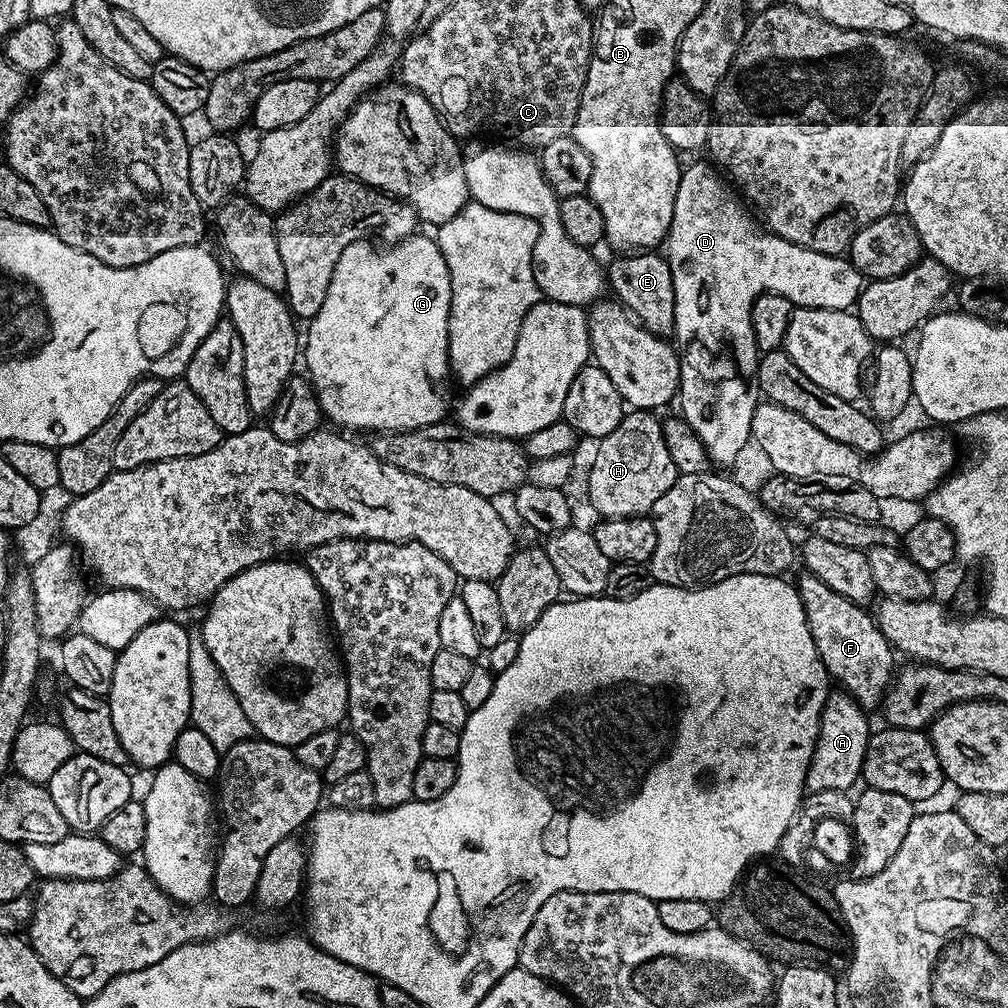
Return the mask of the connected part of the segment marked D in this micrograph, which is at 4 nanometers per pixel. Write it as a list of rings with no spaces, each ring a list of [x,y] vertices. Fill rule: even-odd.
[[[697,160],[681,171],[678,193],[674,202],[674,216],[671,218],[671,230],[668,232],[666,241],[666,249],[668,248],[666,259],[671,267],[671,277],[674,278],[675,326],[673,331],[676,348],[681,359],[680,382],[677,392],[678,405],[680,404],[681,408],[679,408],[679,411],[682,413],[684,421],[694,430],[694,434],[698,434],[702,446],[708,452],[709,461],[713,465],[725,464],[725,466],[731,466],[735,462],[738,450],[741,450],[742,446],[752,440],[752,419],[754,418],[754,410],[760,403],[760,394],[756,383],[760,351],[754,342],[752,322],[753,305],[757,298],[762,293],[776,292],[786,297],[787,300],[791,301],[793,307],[796,308],[842,309],[847,311],[859,301],[860,293],[863,292],[864,276],[863,273],[860,273],[854,267],[851,259],[847,257],[820,254],[814,250],[807,250],[805,247],[798,246],[796,243],[786,242],[781,236],[769,232],[743,204],[735,189],[716,174],[717,169],[711,163],[708,164],[704,163],[703,160]]]

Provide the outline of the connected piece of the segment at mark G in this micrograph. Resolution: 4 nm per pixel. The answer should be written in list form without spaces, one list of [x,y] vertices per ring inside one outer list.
[[[413,234],[399,240],[396,244],[381,246],[371,239],[359,240],[338,258],[338,266],[334,266],[334,274],[330,278],[330,290],[326,290],[326,302],[322,302],[322,310],[307,325],[308,340],[302,344],[302,364],[305,364],[307,375],[315,389],[320,403],[320,411],[328,416],[341,429],[365,428],[371,434],[391,434],[414,428],[424,428],[427,424],[439,424],[445,419],[444,411],[448,408],[448,380],[450,384],[450,369],[448,367],[448,319],[452,305],[452,283],[450,270],[446,266],[446,258],[442,258],[442,250],[437,246],[431,235]]]

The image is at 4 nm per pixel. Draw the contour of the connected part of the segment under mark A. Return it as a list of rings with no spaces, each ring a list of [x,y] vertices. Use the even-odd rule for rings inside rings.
[[[847,694],[829,695],[822,710],[818,738],[814,746],[814,754],[810,758],[808,773],[804,779],[804,787],[808,792],[822,790],[838,790],[848,792],[861,779],[864,770],[864,759],[868,749],[870,727],[865,709],[861,708]]]

